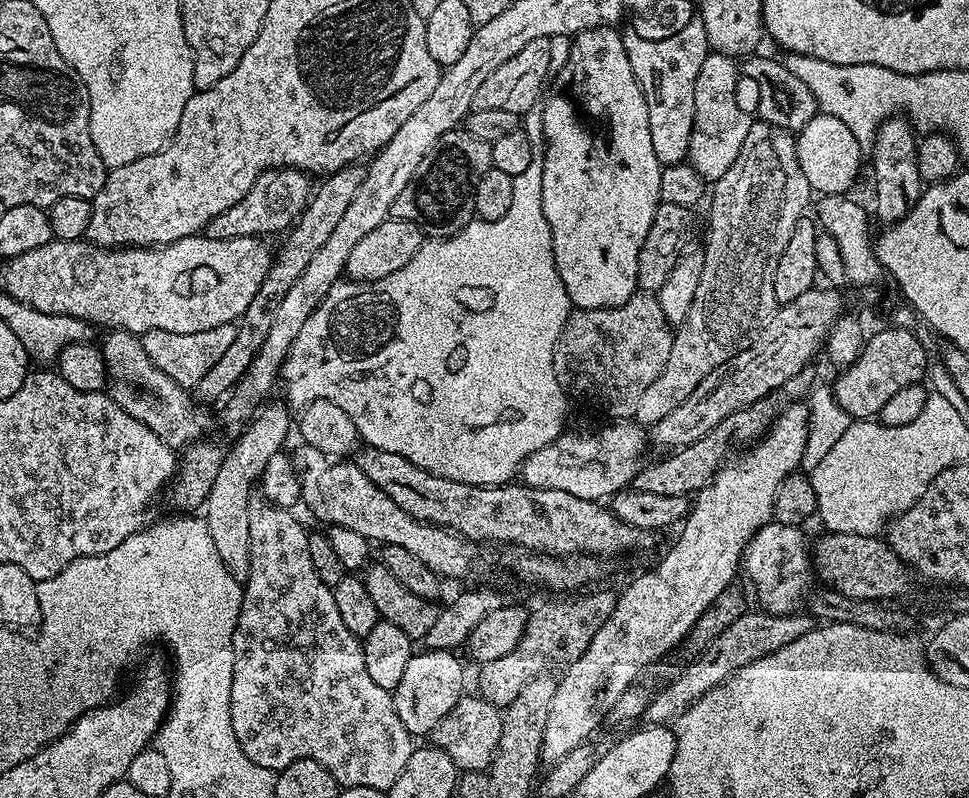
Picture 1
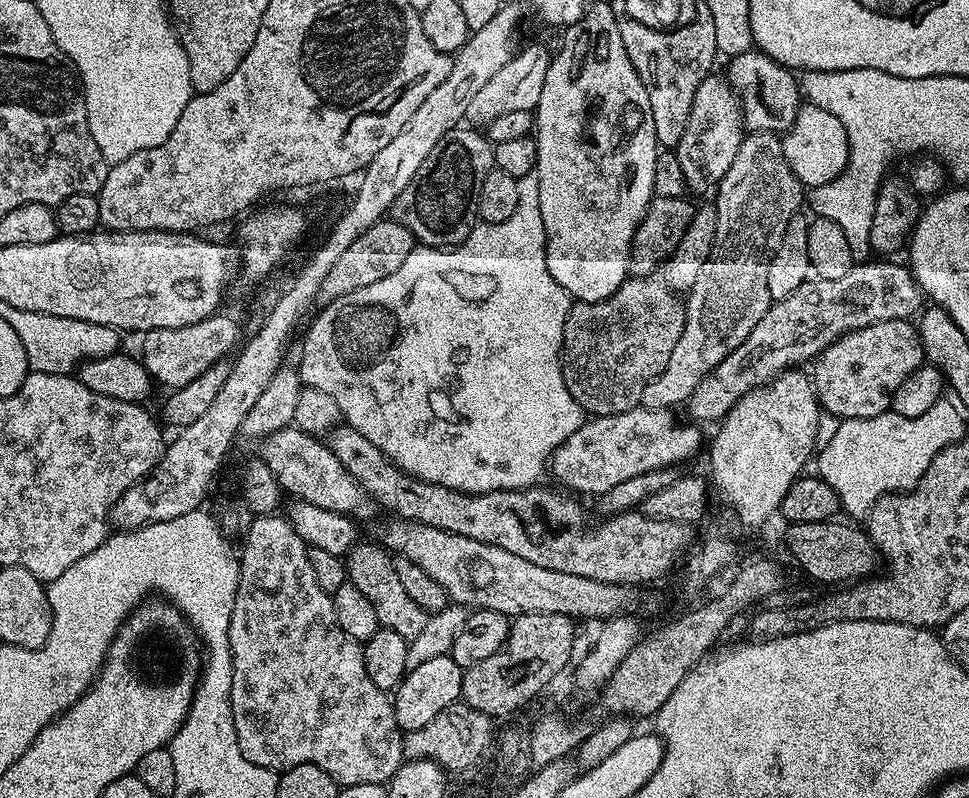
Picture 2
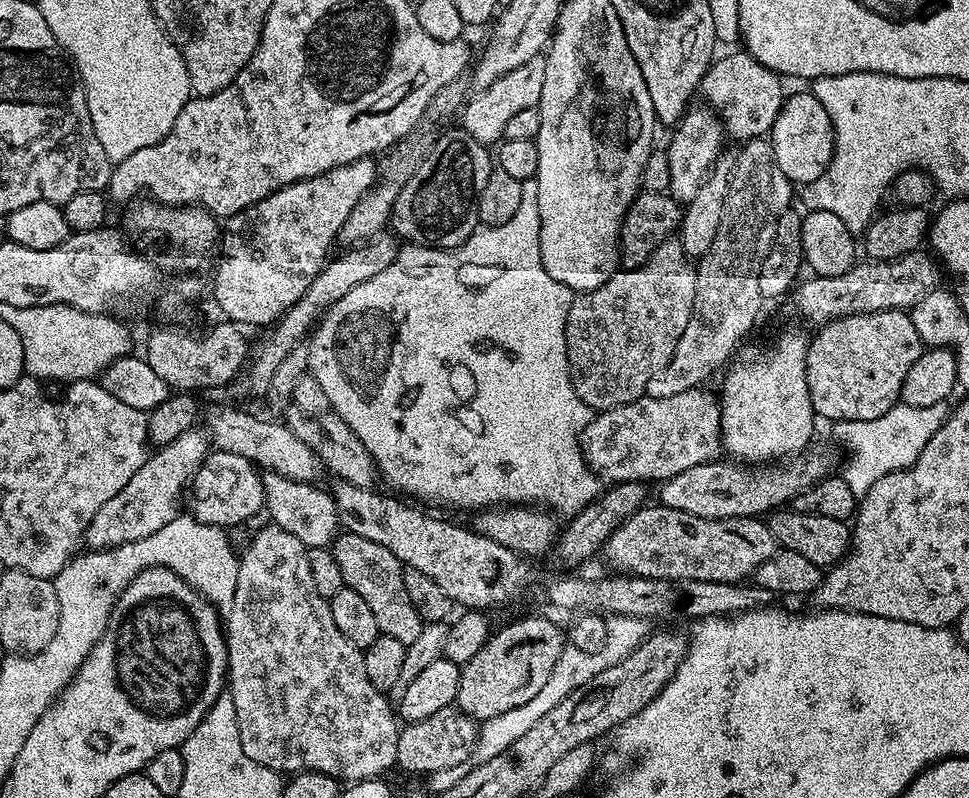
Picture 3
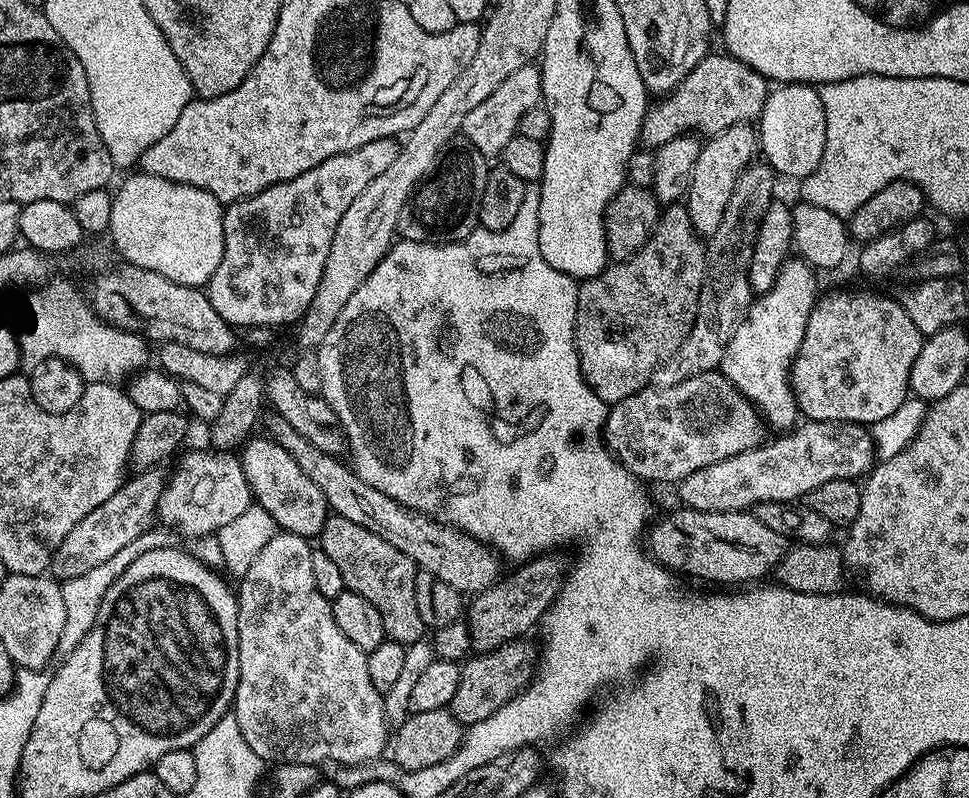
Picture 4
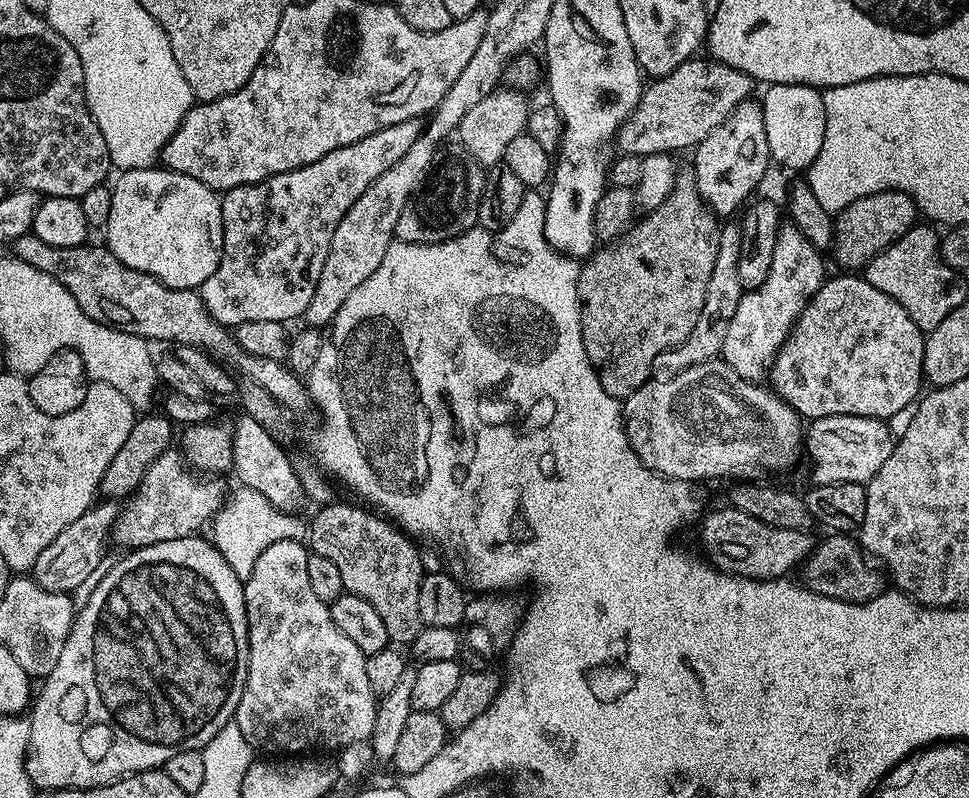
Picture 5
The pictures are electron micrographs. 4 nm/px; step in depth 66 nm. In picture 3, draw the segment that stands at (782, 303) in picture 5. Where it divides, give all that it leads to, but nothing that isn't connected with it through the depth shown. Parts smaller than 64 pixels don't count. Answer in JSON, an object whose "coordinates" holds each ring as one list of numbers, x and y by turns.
{"coordinates":[[788,328,765,352,756,352,745,360,737,359,727,369,729,372,724,380,724,396,722,392,721,401,720,435,723,451,729,452,733,461,743,462,748,466,764,466,769,462,780,462,803,453,800,451,811,442,818,417,810,402,810,386,806,386,809,339,809,333,804,333,802,329]]}

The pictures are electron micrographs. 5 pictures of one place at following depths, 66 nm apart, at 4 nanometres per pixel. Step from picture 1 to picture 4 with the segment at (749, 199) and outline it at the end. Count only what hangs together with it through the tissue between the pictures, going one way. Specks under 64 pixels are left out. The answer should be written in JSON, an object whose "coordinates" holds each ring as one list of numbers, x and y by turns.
{"coordinates":[[766,162,749,164,747,170,738,178,734,194,730,194,730,202,726,202,722,223,718,225,718,230,714,230,706,244,708,274,700,288,694,326,686,342,678,346,676,353,653,370,651,383,655,387,678,386,678,382,686,382,686,378,694,378,694,374,706,374,719,369,726,354,726,346,754,299,748,271,762,214,774,203,772,179,774,173]]}

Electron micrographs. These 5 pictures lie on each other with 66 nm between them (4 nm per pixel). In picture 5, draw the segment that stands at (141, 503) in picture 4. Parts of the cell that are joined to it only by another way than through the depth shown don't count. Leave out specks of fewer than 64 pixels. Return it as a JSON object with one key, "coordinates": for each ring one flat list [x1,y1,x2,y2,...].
{"coordinates":[[100,502,88,508,86,514,82,514,82,518,70,522,70,526,66,526,66,530,62,530,62,534,58,534,58,538,54,538,54,542,50,542,50,546,46,546,46,550,42,550,42,554,38,554,38,562,34,562,30,573,31,579,36,580,38,586,42,586,42,590,72,594,75,593,75,588,83,589,86,578,96,576,101,571,100,559,104,556,104,540,106,544,111,537,117,515,117,505,112,502]]}

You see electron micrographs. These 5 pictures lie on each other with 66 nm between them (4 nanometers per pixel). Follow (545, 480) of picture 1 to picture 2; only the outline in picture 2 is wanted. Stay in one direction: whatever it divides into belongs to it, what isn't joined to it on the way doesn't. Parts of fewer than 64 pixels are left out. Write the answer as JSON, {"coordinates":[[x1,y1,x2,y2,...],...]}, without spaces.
{"coordinates":[[631,408,622,414,609,416,593,416,585,419,583,426,576,428,574,434,557,446,550,457,550,472,557,476,565,489,576,492,592,492,599,494,618,486,618,482,626,482,626,478,634,478,638,474,646,474,646,470,659,468,676,468,683,460,688,460,700,448,700,432,695,423,676,424,671,411,663,408]]}

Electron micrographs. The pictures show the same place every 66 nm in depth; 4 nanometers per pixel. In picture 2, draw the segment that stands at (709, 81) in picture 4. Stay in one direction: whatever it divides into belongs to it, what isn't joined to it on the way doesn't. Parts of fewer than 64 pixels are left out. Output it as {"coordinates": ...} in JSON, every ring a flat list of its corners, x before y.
{"coordinates":[[759,50,740,53,731,57,727,63,726,79,738,97,745,129,748,132,787,132,802,103,797,77,777,60]]}

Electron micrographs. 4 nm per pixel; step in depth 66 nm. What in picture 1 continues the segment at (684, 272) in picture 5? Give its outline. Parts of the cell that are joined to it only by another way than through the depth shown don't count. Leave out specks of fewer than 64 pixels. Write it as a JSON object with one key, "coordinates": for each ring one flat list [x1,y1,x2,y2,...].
{"coordinates":[[652,294,631,296,625,304,613,308,581,308,573,311,560,329,560,337,554,346,552,375,558,378,561,389,569,397,585,400,590,407,605,412,608,418,632,418,643,392,658,374,662,374,662,366,666,366,666,358,670,358,673,335,673,325,668,323,662,306]]}

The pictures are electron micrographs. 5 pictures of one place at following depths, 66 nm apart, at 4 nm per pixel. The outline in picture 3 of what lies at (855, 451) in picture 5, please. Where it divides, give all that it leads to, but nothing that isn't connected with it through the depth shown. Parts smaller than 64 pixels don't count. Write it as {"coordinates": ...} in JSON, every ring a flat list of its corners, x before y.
{"coordinates":[[717,458,707,464,690,466,690,470,682,470,682,474,674,474,674,478,663,481,659,485,658,500,674,510,698,514,698,518,707,520,725,520,735,516,760,518,787,505,799,492,829,475,830,468,826,461,800,459,804,458,751,468,740,462,723,464,723,459]]}

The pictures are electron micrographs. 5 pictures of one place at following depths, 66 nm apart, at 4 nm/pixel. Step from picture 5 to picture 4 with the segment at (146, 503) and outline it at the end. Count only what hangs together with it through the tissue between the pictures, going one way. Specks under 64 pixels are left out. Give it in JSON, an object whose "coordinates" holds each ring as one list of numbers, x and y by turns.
{"coordinates":[[185,451,175,461,176,473,170,476,164,485,164,492,158,498,156,520,164,523,161,525,173,533,181,532,184,536,195,538,215,537,224,526,229,525,234,518,239,518,254,504,251,488,243,473,241,457,232,452,207,451]]}

